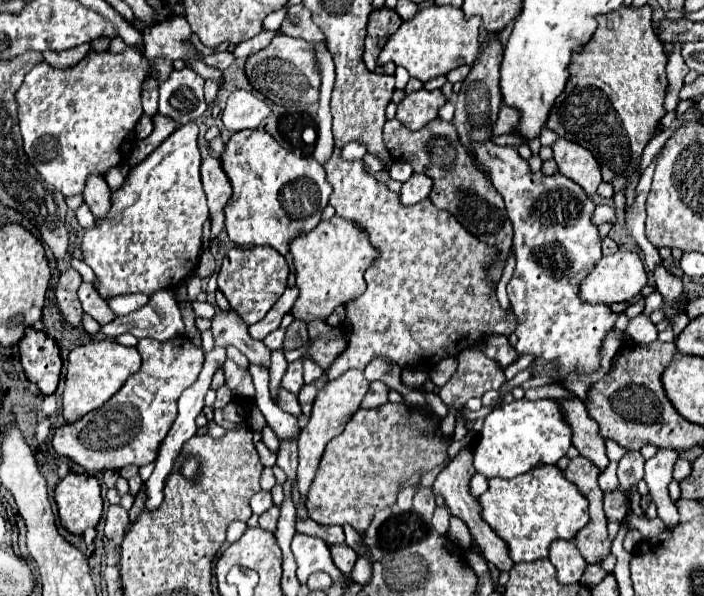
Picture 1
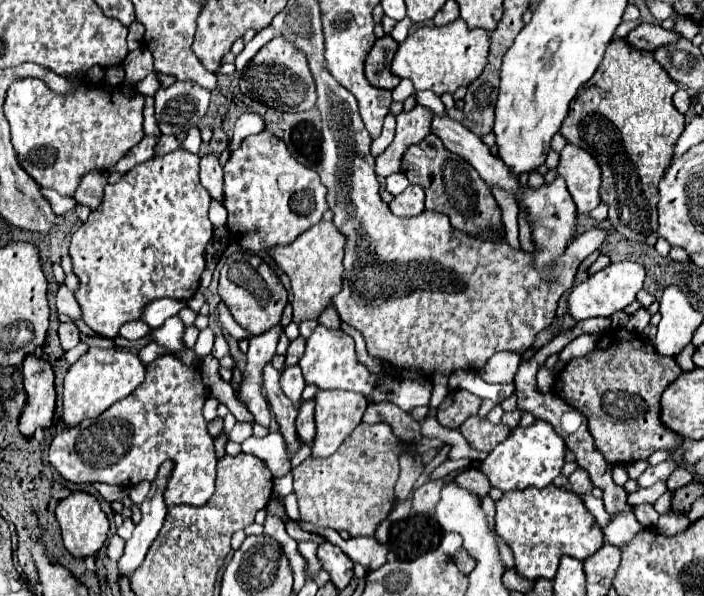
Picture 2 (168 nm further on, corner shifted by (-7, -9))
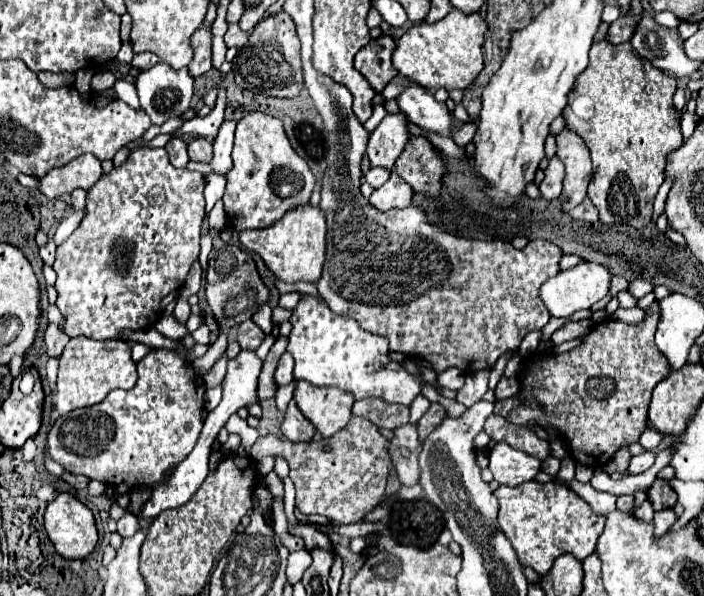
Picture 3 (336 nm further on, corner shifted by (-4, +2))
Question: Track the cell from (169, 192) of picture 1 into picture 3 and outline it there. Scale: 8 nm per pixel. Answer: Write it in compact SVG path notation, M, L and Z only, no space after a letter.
M140 147L134 149L120 167L104 173L90 187L84 219L56 249L54 261L54 271L58 275L56 307L64 315L64 323L60 327L70 337L86 335L92 339L116 339L120 329L144 329L160 319L160 299L184 285L192 263L200 255L204 185L206 181L202 173L174 167L164 147Z

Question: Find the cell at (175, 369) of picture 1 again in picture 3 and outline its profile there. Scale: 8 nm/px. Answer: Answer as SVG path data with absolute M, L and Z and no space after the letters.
M152 349L142 361L138 361L138 383L130 391L114 389L102 403L94 407L74 409L58 417L52 423L52 429L48 431L48 453L54 461L58 461L64 467L64 471L98 479L104 485L162 485L170 479L170 475L186 459L186 455L192 453L200 437L204 391L204 379L192 367L192 363L180 359L170 349Z

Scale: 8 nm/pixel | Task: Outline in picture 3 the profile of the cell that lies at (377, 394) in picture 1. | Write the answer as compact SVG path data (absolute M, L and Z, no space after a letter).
M362 399L356 401L352 407L352 415L364 417L372 421L378 427L386 429L398 429L408 423L410 419L410 409L404 405L386 405L384 401L374 401L374 399Z

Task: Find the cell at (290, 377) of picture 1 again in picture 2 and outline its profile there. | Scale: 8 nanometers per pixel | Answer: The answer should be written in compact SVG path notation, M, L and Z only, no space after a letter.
M289 366L281 372L281 390L295 402L299 404L301 392L305 388L305 380L301 376L301 368L299 366Z

